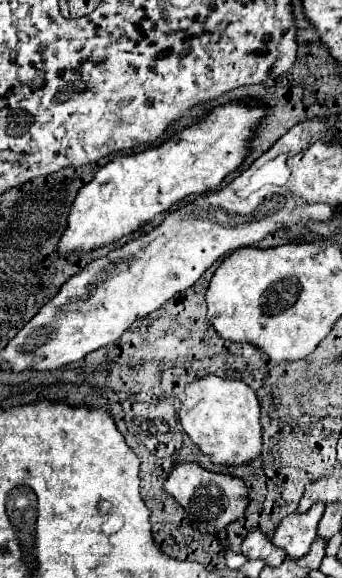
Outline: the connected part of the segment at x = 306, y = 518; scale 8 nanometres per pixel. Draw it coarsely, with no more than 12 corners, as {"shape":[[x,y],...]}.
{"shape":[[325,503],[287,515],[273,545],[289,559],[303,557],[317,537]]}

